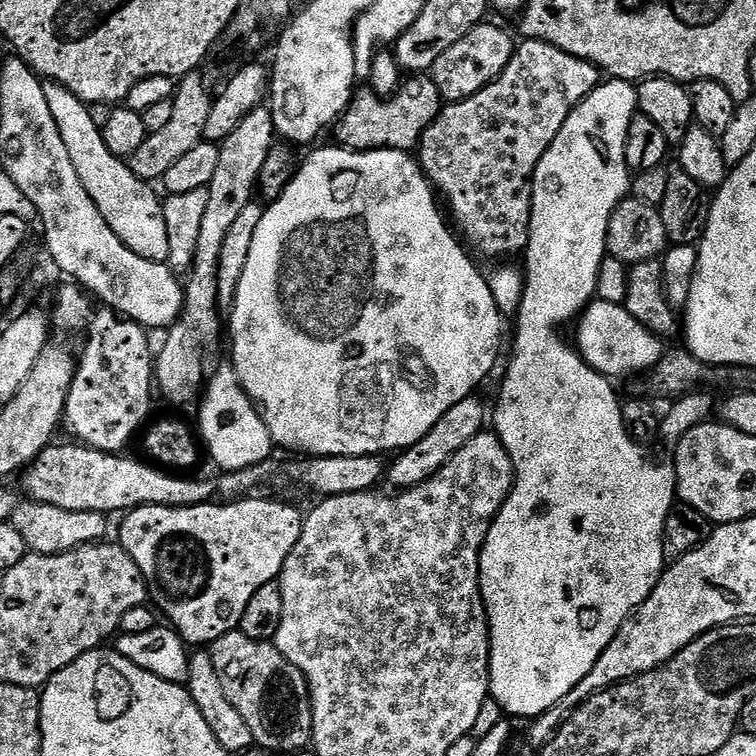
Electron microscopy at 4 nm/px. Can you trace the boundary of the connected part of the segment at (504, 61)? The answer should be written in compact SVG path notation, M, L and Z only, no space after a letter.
M481 22L475 24L459 42L454 42L450 50L444 51L434 62L430 69L430 75L434 86L438 88L441 101L449 104L457 104L485 88L490 82L494 82L510 66L510 58L516 53L517 41L512 41L512 36L504 28L496 24Z

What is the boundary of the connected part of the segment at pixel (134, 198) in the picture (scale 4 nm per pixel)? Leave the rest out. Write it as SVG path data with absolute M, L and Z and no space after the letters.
M45 83L44 93L50 114L54 114L54 122L58 122L58 134L62 134L66 150L70 150L70 162L74 162L74 170L78 170L78 178L82 178L86 194L94 198L94 206L98 206L102 218L106 218L110 230L114 230L114 234L118 234L118 238L122 238L122 242L130 246L134 254L151 260L167 261L166 218L161 197L156 197L152 189L155 187L149 181L138 179L121 157L110 154L104 133L94 126L87 104L61 84Z

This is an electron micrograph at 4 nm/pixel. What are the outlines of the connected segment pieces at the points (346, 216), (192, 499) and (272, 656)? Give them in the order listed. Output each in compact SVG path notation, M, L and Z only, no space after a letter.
M331 147L320 148L302 160L284 187L284 193L265 207L262 222L258 222L258 230L254 230L250 255L246 257L246 266L236 287L234 307L244 313L232 320L231 363L246 394L260 409L273 445L280 447L281 444L296 452L292 454L305 457L396 454L418 443L450 406L473 395L476 387L491 374L500 352L502 313L488 285L488 276L476 269L469 249L450 227L428 177L409 153L389 148L354 152L350 148Z
M79 442L72 444L53 443L45 448L42 455L36 457L27 468L23 469L24 493L30 500L46 502L50 506L62 506L62 510L90 510L91 512L127 513L133 508L141 508L144 504L161 504L167 508L189 508L195 504L206 504L220 498L242 498L254 488L260 488L267 480L276 476L276 468L272 462L255 464L237 472L224 472L217 480L179 480L179 475L168 470L161 470L151 463L143 464L140 460L127 460L127 455L99 452L96 448L89 448Z
M237 630L215 640L210 651L226 698L250 725L250 734L259 747L269 753L300 752L311 745L314 718L308 683L302 670L291 664L275 643L246 638Z

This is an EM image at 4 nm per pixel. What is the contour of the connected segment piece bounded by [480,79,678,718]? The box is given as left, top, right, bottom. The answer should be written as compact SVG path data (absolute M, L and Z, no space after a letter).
M613 79L601 83L574 109L570 118L566 118L562 130L558 130L558 138L554 138L546 154L542 154L532 179L530 238L527 248L522 253L524 293L520 299L520 307L514 313L516 341L512 344L512 361L509 362L508 369L504 372L504 381L500 384L496 412L494 408L494 420L496 416L494 431L502 446L506 446L506 454L510 454L512 489L502 510L498 510L498 514L492 520L490 534L486 534L486 542L482 546L480 555L480 593L484 599L484 608L488 612L490 633L488 662L490 696L491 699L496 700L502 712L512 718L517 718L516 716L535 718L553 708L558 702L562 702L562 698L566 698L566 694L570 694L570 690L574 690L574 686L578 686L578 682L582 682L582 678L586 678L586 674L594 670L594 662L598 662L602 650L606 650L606 646L614 642L620 627L640 609L642 602L646 602L646 598L650 598L654 586L659 582L660 575L666 567L662 550L662 534L672 505L678 500L675 463L669 457L667 460L664 456L655 456L645 445L633 442L630 434L626 434L626 426L622 422L620 409L622 400L621 397L616 397L616 392L612 389L613 381L593 370L581 358L579 351L572 346L567 348L563 338L560 337L560 327L568 323L571 325L596 296L598 270L608 250L608 219L630 192L630 169L626 162L626 134L637 112L635 83Z

